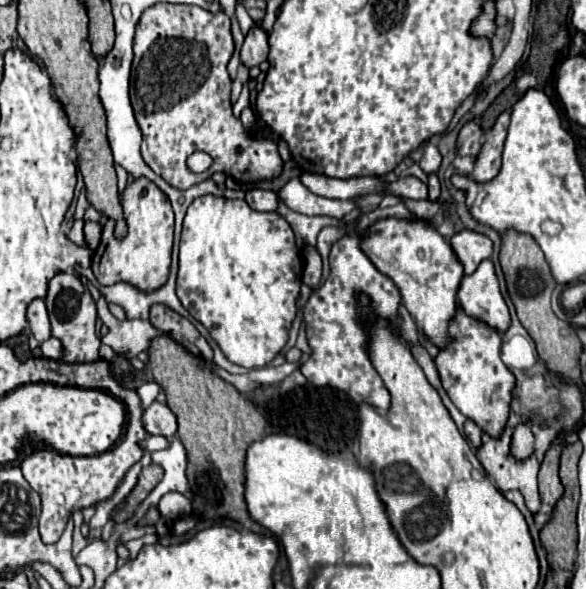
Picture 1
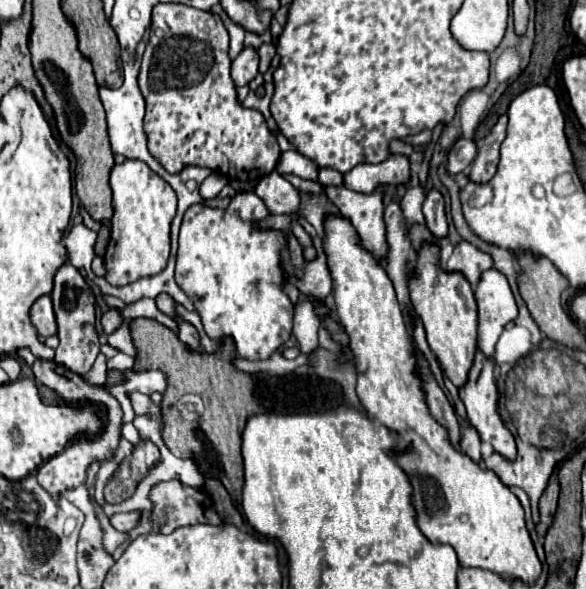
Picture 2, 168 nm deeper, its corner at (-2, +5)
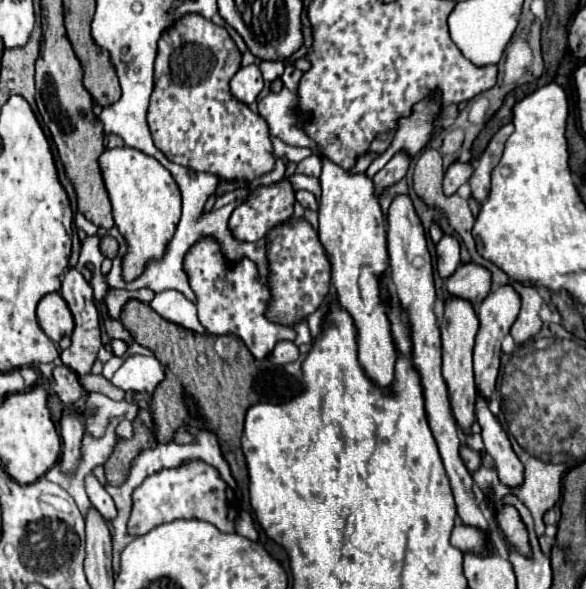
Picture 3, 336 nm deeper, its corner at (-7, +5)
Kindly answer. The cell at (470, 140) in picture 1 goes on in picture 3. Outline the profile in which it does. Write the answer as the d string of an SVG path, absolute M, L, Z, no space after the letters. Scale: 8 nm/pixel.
M453 161L449 165L449 169L445 171L445 179L443 179L443 191L445 195L453 195L459 185L463 185L473 173L473 165L471 163L463 163L463 161Z

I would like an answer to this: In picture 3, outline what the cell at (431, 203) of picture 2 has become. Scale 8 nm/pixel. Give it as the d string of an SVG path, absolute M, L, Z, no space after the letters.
M443 235L437 243L437 269L441 277L449 277L459 267L459 241L453 235Z

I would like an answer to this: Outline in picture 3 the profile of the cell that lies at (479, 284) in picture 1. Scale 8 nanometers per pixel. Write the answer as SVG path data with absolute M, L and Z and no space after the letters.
M499 285L495 287L485 301L481 301L477 315L479 315L479 333L475 341L475 353L473 353L473 363L475 363L475 383L479 393L487 399L491 397L495 389L495 381L499 375L499 363L501 363L501 341L509 333L511 325L515 323L517 315L521 309L521 297L517 297L517 291L511 285Z

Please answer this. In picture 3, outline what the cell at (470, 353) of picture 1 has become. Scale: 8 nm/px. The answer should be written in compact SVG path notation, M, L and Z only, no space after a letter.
M477 395L475 415L477 415L477 421L481 425L485 451L493 457L499 479L503 483L511 485L511 487L521 485L521 481L523 481L523 465L521 465L517 453L511 447L507 431L501 427L497 417L489 411L489 403L481 395Z

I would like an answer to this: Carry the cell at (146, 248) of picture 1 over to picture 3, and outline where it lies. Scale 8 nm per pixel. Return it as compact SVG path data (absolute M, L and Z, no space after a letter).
M105 149L99 157L99 165L113 205L115 227L127 243L127 251L121 261L121 273L125 281L133 281L145 271L149 261L165 255L165 249L173 239L177 221L181 217L181 191L177 189L171 173L157 159L145 155L139 149Z

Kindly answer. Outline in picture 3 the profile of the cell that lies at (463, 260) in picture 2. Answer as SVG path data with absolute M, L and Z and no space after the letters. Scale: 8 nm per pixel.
M473 261L459 265L457 271L447 279L447 289L451 295L469 299L477 307L491 289L491 271Z

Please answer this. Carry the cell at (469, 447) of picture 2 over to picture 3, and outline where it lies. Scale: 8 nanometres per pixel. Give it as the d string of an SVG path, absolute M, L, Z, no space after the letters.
M461 445L461 457L469 471L477 471L481 467L481 453L475 449L469 449L467 445Z

